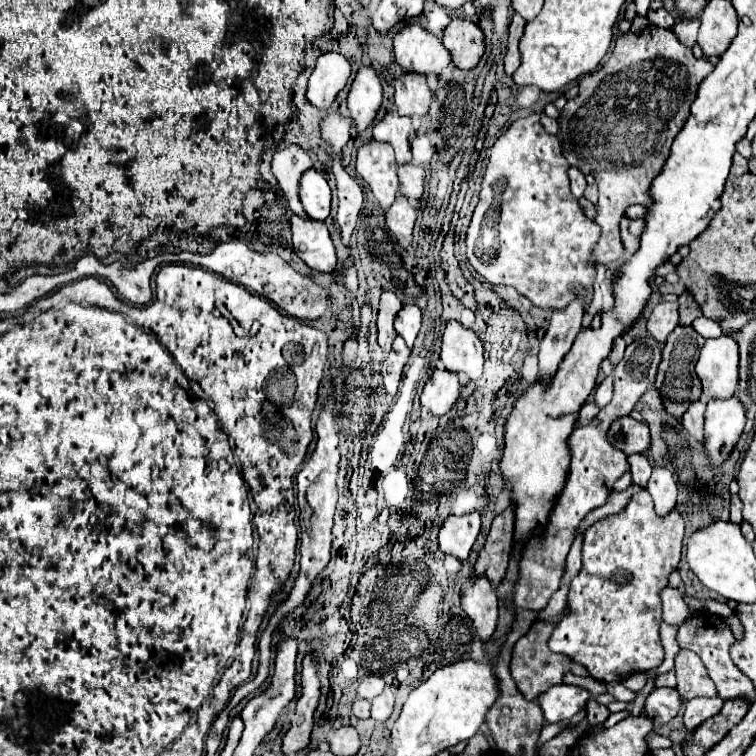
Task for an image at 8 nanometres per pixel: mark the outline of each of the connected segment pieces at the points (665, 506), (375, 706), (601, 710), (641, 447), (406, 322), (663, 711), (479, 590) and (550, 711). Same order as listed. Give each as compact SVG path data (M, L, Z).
M655 467L653 475L649 479L647 491L651 493L653 501L655 501L655 511L659 511L659 515L667 515L673 507L675 507L675 499L677 499L677 483L675 477L669 469L665 467Z
M385 689L381 695L377 695L377 697L371 701L371 719L385 723L385 721L391 717L393 701L395 701L395 695L391 693L391 689Z
M593 699L587 703L585 711L587 711L587 721L589 721L591 727L595 727L595 725L603 725L605 719L609 717L609 709L607 709L605 705L593 701Z
M623 417L611 423L607 439L611 439L611 445L625 455L643 453L649 449L649 429L645 423L635 421L633 417Z
M405 305L399 311L399 315L395 315L395 331L405 339L409 347L413 347L419 327L421 327L421 311L417 305Z
M669 687L653 689L645 701L645 717L651 719L653 729L659 731L663 725L667 725L679 713L681 703L683 703L683 699L677 693L677 689L669 689Z
M487 577L469 583L461 595L461 607L471 617L477 635L487 641L497 625L497 595Z
M561 683L561 685L551 687L543 695L539 695L537 703L543 709L547 723L557 723L557 721L569 719L577 711L581 711L585 707L587 699L589 699L589 691L575 687L575 685Z

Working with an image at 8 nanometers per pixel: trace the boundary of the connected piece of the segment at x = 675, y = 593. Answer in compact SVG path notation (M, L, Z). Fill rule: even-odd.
M665 587L661 591L661 601L663 601L663 621L669 625L681 625L689 613L681 589Z

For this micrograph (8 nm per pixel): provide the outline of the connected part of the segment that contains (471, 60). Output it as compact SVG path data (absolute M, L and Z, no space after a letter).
M455 15L445 27L443 45L449 49L451 59L459 69L473 69L485 51L483 31L473 21Z

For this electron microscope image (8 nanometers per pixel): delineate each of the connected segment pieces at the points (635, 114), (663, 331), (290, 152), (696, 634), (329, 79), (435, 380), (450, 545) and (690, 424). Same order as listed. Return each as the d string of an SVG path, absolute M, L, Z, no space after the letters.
M649 25L641 33L621 33L617 31L615 47L607 59L607 63L593 71L591 75L585 75L579 81L579 95L575 99L569 99L559 115L559 141L563 147L565 159L581 169L585 175L593 175L599 185L599 201L597 201L597 219L595 223L601 225L603 235L593 251L591 263L593 265L609 265L623 257L625 249L621 243L621 231L619 223L625 217L625 211L629 205L645 205L651 203L651 195L647 191L651 189L651 179L663 171L663 163L671 151L671 141L681 131L683 123L687 121L689 107L695 101L699 83L713 71L713 65L709 61L697 61L693 51L685 45L681 45L671 29L661 29L655 25Z
M661 301L649 321L647 321L647 331L657 343L665 343L669 333L679 325L679 313L677 313L677 303L675 301Z
M289 145L281 151L277 151L273 155L273 175L277 177L277 183L283 191L283 195L287 197L287 203L289 203L289 209L297 215L305 215L307 213L303 211L303 205L299 201L299 195L297 195L297 183L299 183L299 177L303 171L307 171L311 167L311 159L309 155L305 153L303 147L299 145Z
M697 613L693 621L679 627L677 641L679 641L679 647L689 649L701 657L721 699L735 699L735 697L747 697L751 701L755 699L755 685L751 683L751 679L747 679L747 675L739 671L739 667L735 667L733 659L729 657L729 647L735 643L735 637L729 625L721 617L711 613Z
M323 53L309 77L307 99L319 109L329 109L351 73L349 61L341 53Z
M435 369L423 387L421 405L425 405L435 415L443 415L455 405L459 391L461 391L461 385L453 371Z
M473 511L467 515L449 515L439 529L439 549L447 555L455 555L465 561L481 529L481 513Z
M699 399L695 403L691 403L691 407L687 409L687 413L683 415L683 429L697 439L699 443L703 443L703 419L705 419L705 405L707 399Z

